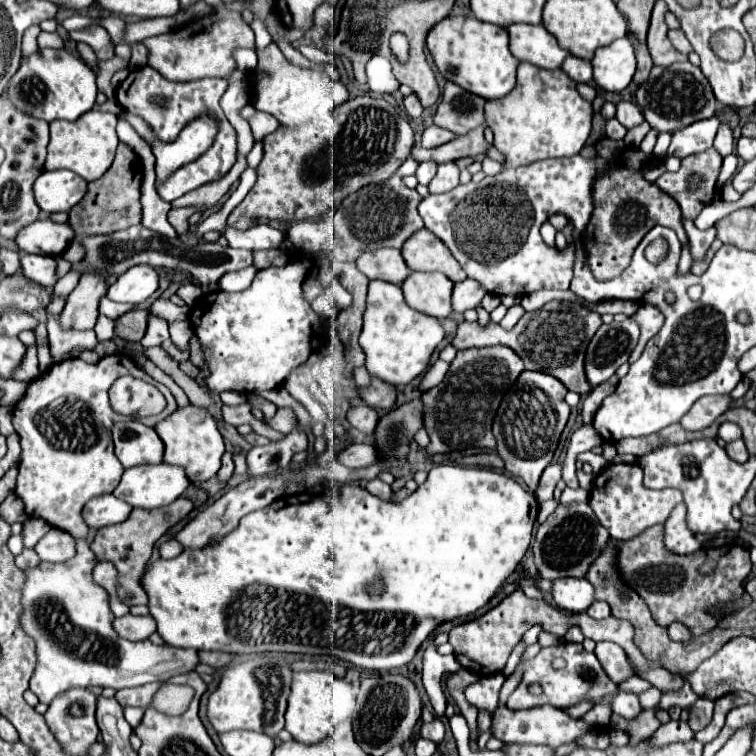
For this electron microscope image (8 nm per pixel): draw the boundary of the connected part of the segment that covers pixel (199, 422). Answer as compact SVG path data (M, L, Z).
M196 406L176 410L164 422L160 422L154 430L166 446L164 462L172 464L172 466L182 466L192 484L206 482L212 476L216 476L216 472L220 468L220 458L224 454L224 440L218 432L216 420L208 414L208 410L202 410Z

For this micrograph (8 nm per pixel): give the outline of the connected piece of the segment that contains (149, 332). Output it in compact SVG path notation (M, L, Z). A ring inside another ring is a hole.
M148 314L148 328L146 328L146 334L140 340L140 344L144 344L148 348L148 346L154 346L154 342L164 342L168 338L170 338L170 334L168 334L166 320L162 320L154 314Z

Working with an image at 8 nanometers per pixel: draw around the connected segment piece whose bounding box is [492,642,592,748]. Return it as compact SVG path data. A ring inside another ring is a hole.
M538 642L527 647L523 654L516 670L512 675L506 678L501 690L500 690L500 702L494 718L492 718L492 734L502 740L502 742L520 742L520 744L544 744L544 746L550 746L550 748L558 748L562 744L568 744L568 742L574 742L578 736L582 736L586 730L590 730L592 726L582 722L582 720L574 720L570 718L564 710L560 708L554 708L554 706L534 706L532 710L510 710L506 708L506 700L508 696L518 686L524 664L528 659L534 658L536 654L541 650L541 646Z

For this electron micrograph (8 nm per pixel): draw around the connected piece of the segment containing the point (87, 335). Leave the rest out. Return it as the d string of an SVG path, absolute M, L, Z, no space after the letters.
M48 316L48 340L50 340L50 356L52 362L64 360L74 346L94 348L98 344L94 330L66 330L54 316Z

